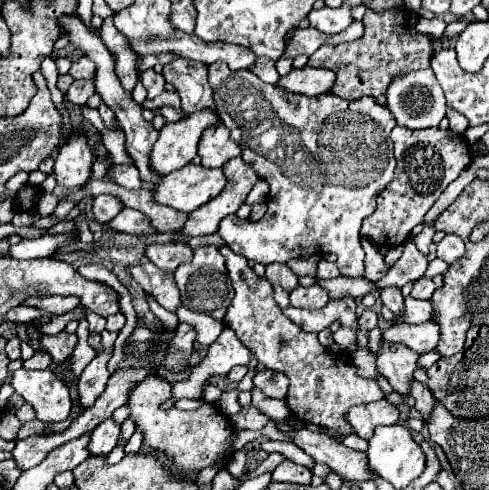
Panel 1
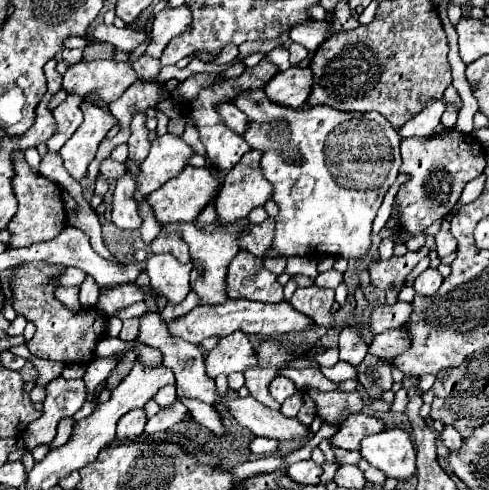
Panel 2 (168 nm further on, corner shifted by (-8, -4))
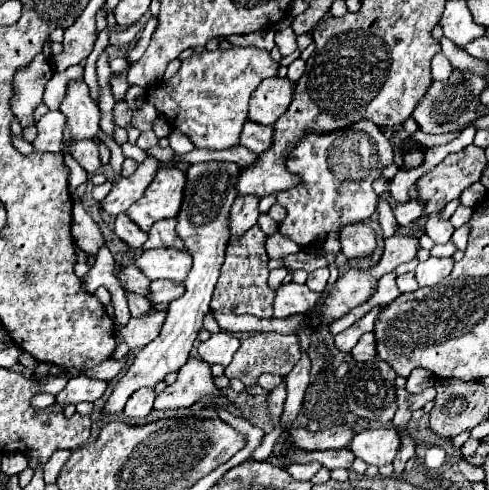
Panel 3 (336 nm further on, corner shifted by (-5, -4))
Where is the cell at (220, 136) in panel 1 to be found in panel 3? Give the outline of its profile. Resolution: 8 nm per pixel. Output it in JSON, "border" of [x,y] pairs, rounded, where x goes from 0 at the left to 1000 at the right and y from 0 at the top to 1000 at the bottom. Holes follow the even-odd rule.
{"border":[[[472,92],[468,100],[419,100],[378,120],[350,161],[329,161],[297,186],[297,206],[313,210],[325,239],[354,251],[407,304],[468,304],[489,292],[497,251],[505,247],[505,210],[526,173],[566,153],[566,129],[550,104],[530,96]]]}

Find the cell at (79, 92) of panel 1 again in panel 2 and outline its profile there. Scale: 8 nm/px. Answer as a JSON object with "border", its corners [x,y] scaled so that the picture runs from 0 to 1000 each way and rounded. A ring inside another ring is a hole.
{"border":[[[139,194],[115,222],[110,222],[110,243],[119,251],[119,271],[115,280],[106,280],[94,296],[102,304],[102,312],[119,312],[123,300],[147,280],[147,271],[164,259],[168,251],[168,222],[164,210],[172,202],[160,194]]]}

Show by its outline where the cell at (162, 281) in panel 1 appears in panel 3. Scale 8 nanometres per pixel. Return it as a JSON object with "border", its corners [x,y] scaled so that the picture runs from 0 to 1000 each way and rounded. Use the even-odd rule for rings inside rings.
{"border":[[[325,504],[288,512],[276,529],[276,545],[305,569],[350,569],[378,573],[387,549],[395,541],[395,524],[382,508],[358,504]]]}

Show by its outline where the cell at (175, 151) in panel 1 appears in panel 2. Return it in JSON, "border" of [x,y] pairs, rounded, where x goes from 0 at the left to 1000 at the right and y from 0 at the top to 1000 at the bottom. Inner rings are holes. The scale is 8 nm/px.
{"border":[[[339,271],[311,288],[303,320],[290,329],[282,382],[274,402],[290,406],[339,369],[364,361],[384,337],[384,324],[397,316],[397,304],[372,288],[372,280]]]}

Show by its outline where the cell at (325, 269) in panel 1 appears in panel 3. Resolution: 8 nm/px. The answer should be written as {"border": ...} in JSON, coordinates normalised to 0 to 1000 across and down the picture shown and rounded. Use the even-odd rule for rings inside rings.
{"border":[[[661,545],[661,549],[644,549],[640,557],[632,557],[624,582],[628,582],[636,594],[656,598],[656,594],[665,590],[665,582],[669,582],[669,569],[673,569],[673,549],[669,549],[669,545]]]}

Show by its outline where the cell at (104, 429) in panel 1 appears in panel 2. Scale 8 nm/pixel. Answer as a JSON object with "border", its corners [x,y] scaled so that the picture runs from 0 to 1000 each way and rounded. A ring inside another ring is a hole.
{"border":[[[274,835],[266,843],[258,843],[245,859],[241,859],[241,876],[237,876],[237,896],[241,900],[270,900],[278,892],[290,888],[299,867],[299,847],[294,835]]]}

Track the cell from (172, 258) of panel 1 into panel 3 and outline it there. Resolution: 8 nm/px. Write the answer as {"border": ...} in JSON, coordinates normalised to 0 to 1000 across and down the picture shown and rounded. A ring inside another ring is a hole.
{"border":[[[329,447],[321,455],[313,455],[309,471],[305,471],[305,488],[292,500],[292,508],[321,508],[321,504],[374,504],[370,484],[358,476],[358,459],[362,447]]]}

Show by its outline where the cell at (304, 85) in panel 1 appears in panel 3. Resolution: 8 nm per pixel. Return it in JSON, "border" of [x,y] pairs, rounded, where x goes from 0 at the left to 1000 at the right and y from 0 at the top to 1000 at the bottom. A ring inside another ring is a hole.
{"border":[[[554,157],[534,165],[509,206],[505,243],[534,255],[558,255],[591,218],[591,198],[599,198],[599,169],[591,161]]]}

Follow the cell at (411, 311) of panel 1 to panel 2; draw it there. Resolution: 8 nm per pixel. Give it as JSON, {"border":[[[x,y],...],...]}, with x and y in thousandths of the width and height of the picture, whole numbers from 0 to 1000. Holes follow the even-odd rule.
{"border":[[[810,614],[802,627],[781,622],[761,635],[757,667],[765,680],[785,680],[789,671],[814,671],[838,655],[838,643],[843,643],[843,618]]]}

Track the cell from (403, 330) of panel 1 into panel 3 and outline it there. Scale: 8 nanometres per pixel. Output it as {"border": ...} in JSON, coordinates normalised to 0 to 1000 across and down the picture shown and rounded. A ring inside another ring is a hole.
{"border":[[[742,680],[734,700],[718,712],[718,724],[722,724],[726,737],[738,737],[738,741],[767,733],[771,720],[767,720],[767,688],[763,688],[763,680]]]}

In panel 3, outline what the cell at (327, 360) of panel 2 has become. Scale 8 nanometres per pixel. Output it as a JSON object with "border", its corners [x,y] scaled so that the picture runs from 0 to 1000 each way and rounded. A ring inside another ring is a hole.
{"border":[[[526,680],[517,688],[505,688],[493,696],[493,708],[485,712],[476,737],[460,753],[460,765],[468,773],[489,773],[501,786],[521,786],[526,769],[538,761],[591,761],[599,745],[611,737],[616,712],[607,704],[603,684],[575,684],[575,680]]]}

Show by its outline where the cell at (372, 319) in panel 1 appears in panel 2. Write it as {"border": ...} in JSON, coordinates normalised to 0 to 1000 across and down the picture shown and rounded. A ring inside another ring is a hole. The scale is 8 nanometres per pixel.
{"border":[[[753,724],[736,745],[732,745],[732,778],[744,786],[748,802],[761,814],[777,814],[777,802],[802,790],[802,765],[798,765],[798,737],[785,737],[777,729]]]}

